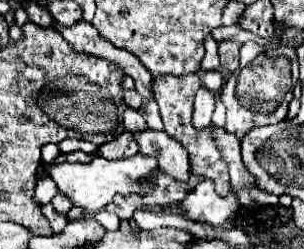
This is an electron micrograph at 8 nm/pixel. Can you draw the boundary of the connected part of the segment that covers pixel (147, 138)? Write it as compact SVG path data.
M144 129L134 133L134 139L140 147L140 155L156 157L158 165L174 179L188 179L190 163L186 149L180 143L174 143L174 139L170 139L164 131Z

